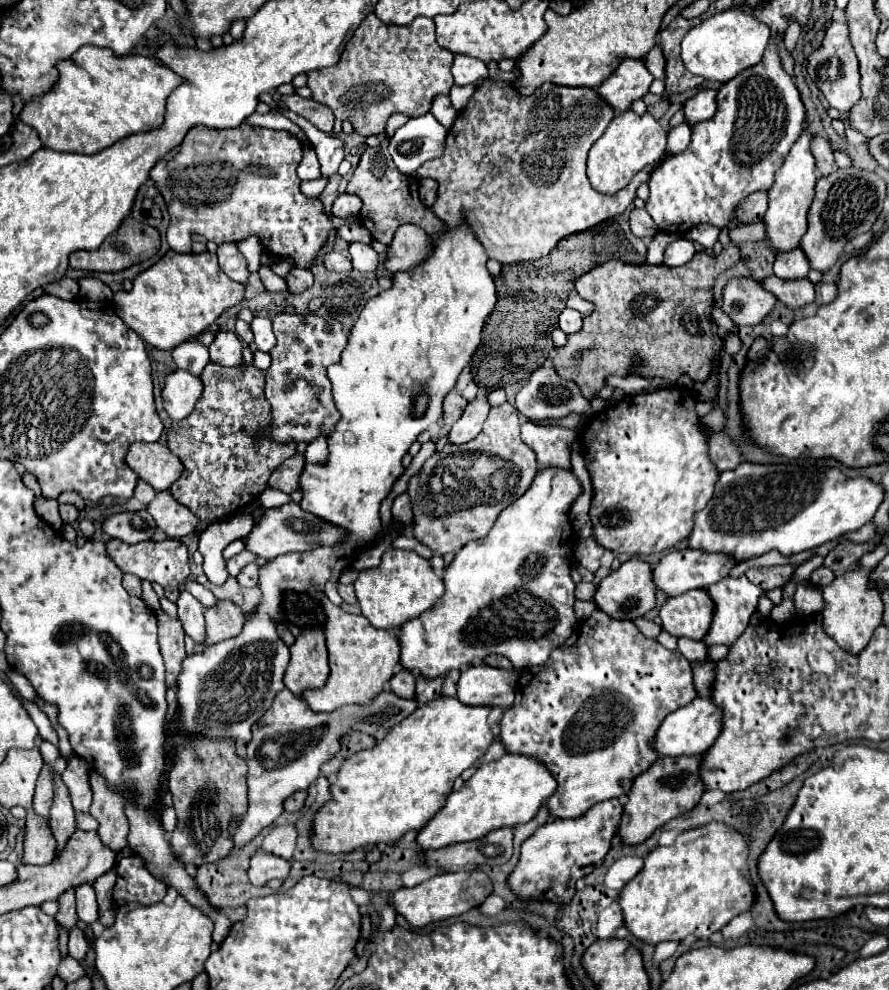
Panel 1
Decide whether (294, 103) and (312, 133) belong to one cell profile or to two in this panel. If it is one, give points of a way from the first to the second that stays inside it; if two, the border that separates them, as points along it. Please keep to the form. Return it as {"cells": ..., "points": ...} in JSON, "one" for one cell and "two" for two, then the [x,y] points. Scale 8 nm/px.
{"cells":"two","points":[[281,106],[304,117],[309,123],[312,123],[317,129],[324,131],[327,135],[333,134]]}

